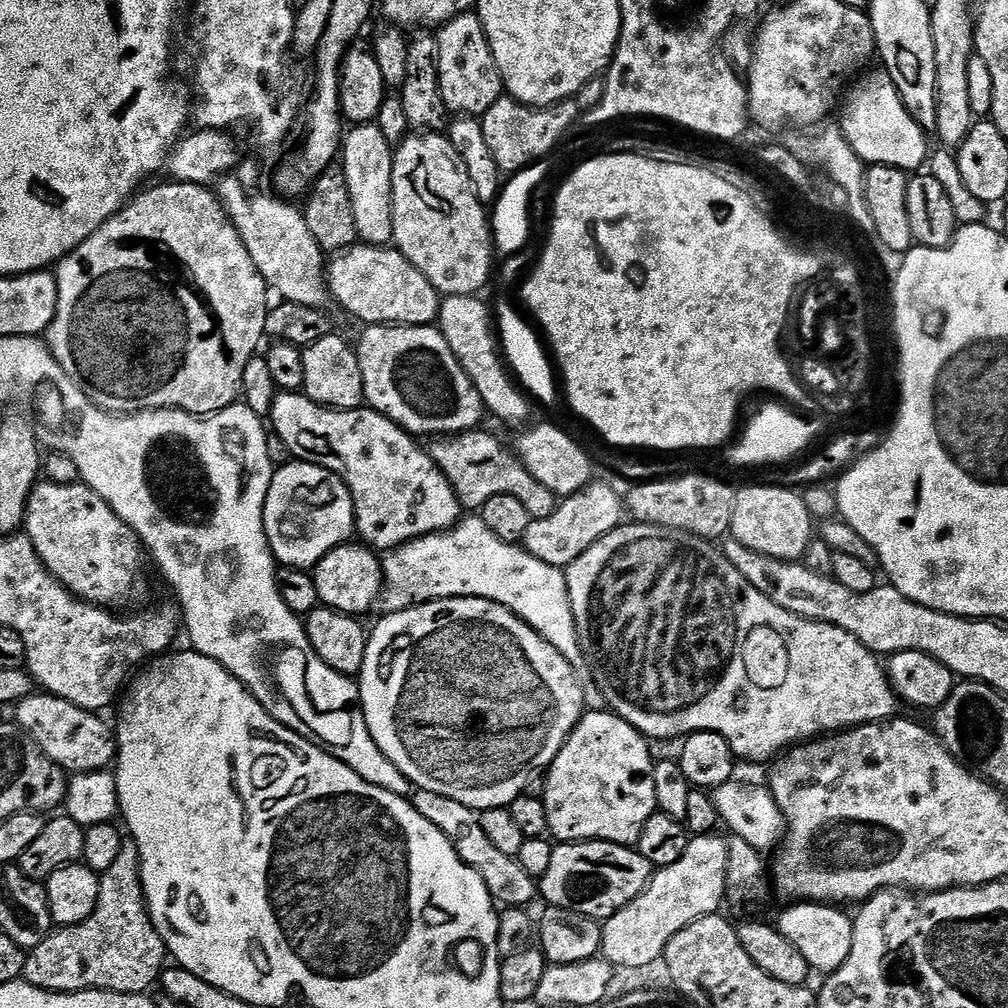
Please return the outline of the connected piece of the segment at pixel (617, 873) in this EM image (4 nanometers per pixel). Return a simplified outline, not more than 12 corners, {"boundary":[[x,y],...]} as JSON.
{"boundary":[[560,842],[538,892],[593,922],[648,886],[639,851]]}

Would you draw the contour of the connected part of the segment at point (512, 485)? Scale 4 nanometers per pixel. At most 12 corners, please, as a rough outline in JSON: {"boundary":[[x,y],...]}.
{"boundary":[[473,430],[432,460],[465,509],[518,498],[533,520],[558,503],[515,451]]}

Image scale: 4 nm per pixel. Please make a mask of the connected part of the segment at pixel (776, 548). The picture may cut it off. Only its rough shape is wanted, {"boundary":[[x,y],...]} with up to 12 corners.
{"boundary":[[799,491],[736,492],[730,536],[799,561],[814,519]]}

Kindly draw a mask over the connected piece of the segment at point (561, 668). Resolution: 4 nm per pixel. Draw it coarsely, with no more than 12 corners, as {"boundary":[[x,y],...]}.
{"boundary":[[477,596],[388,612],[360,707],[434,794],[507,808],[586,711]]}

